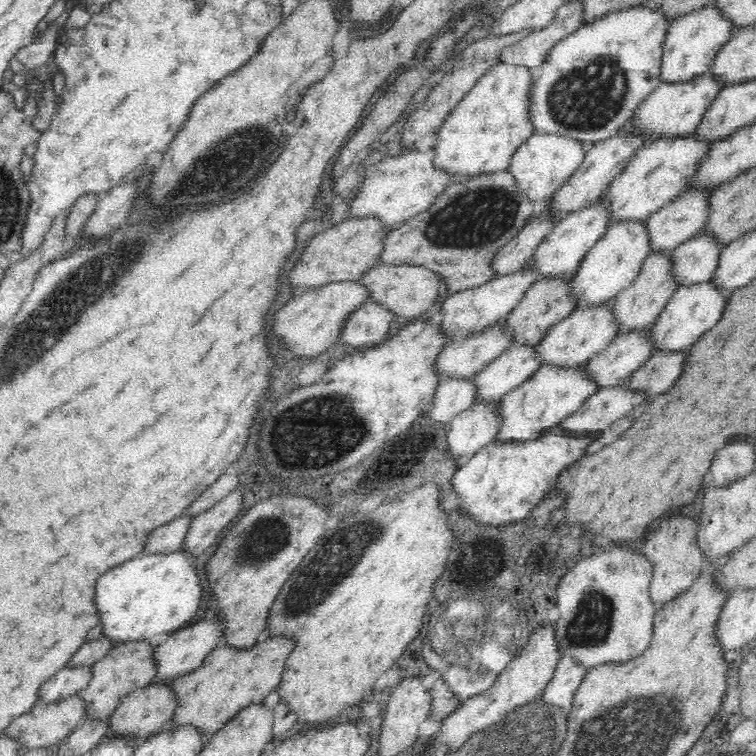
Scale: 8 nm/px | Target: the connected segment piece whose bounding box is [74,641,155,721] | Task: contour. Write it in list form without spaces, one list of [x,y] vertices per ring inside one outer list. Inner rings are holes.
[[[128,641],[113,645],[106,655],[91,664],[87,687],[74,694],[81,699],[86,709],[84,718],[90,721],[107,720],[129,692],[152,682],[155,664],[151,662],[151,650],[152,647],[146,641]]]

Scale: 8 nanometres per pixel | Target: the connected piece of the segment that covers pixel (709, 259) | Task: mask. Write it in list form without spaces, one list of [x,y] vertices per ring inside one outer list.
[[[703,233],[680,244],[668,253],[671,282],[678,287],[709,282],[718,265],[721,248],[724,246],[718,245],[714,239]]]

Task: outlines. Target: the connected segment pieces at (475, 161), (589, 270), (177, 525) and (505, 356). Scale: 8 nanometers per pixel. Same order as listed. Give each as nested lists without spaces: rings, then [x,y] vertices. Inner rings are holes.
[[[499,62],[491,66],[436,129],[433,167],[458,180],[507,170],[511,156],[534,132],[527,112],[530,85],[529,69],[520,64]]]
[[[630,220],[608,224],[604,236],[588,250],[576,273],[569,280],[568,295],[574,301],[576,309],[602,307],[612,302],[636,280],[649,255],[648,233],[644,221]]]
[[[178,516],[176,520],[154,528],[154,530],[146,536],[146,540],[144,540],[144,544],[142,544],[142,553],[173,553],[184,540],[184,533],[186,532],[187,524],[190,519],[191,517]]]
[[[508,345],[508,348],[492,362],[488,363],[480,372],[471,378],[475,392],[475,404],[497,404],[501,398],[519,384],[528,380],[540,368],[540,362],[535,359],[534,346]]]

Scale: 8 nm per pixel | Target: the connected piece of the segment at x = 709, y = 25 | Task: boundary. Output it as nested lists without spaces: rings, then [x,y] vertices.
[[[713,5],[669,20],[666,36],[661,44],[659,82],[670,84],[690,82],[702,73],[706,73],[711,67],[711,60],[714,58],[715,52],[719,51],[719,48],[735,31],[736,29],[731,26],[731,22],[727,22]]]

